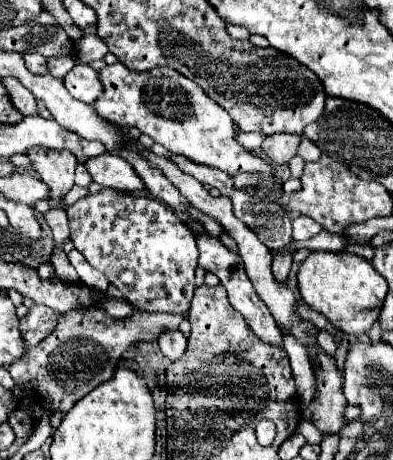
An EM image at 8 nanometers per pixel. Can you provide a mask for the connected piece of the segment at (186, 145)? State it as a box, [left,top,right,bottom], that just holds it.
[95,63,283,197]

